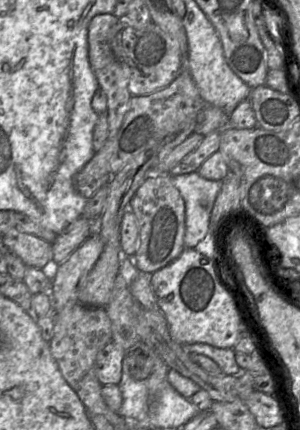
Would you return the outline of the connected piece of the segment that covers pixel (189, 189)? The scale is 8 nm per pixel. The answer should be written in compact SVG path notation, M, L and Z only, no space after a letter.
M196 171L188 174L172 176L172 182L179 190L185 202L184 247L194 248L208 233L211 212L217 195L221 190L222 181L205 179Z

